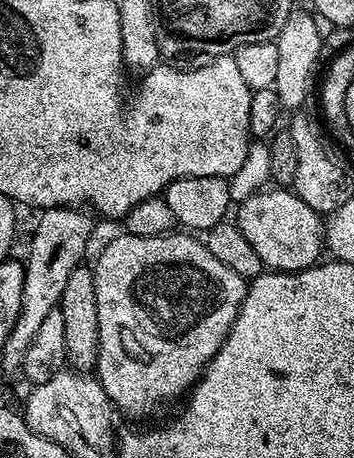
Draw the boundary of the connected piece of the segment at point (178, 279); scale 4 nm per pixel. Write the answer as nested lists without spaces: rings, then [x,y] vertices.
[[[172,231],[160,237],[123,233],[93,263],[93,287],[97,287],[99,363],[97,376],[112,406],[127,417],[155,417],[163,405],[186,398],[203,370],[225,343],[241,303],[247,294],[248,278],[229,271],[213,259],[198,236]]]

